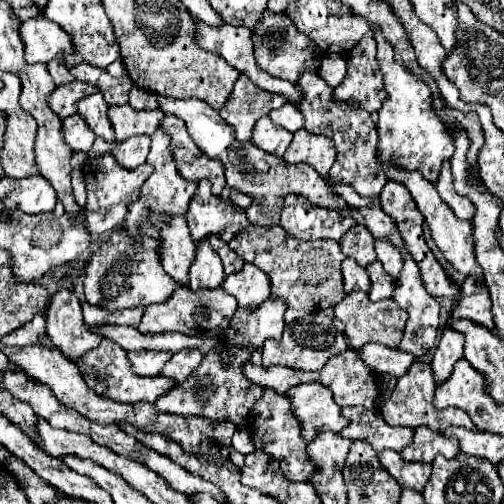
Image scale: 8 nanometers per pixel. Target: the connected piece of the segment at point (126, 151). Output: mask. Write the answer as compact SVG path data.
M132 136L130 140L124 140L120 144L104 144L104 152L112 154L122 168L138 168L146 162L148 150L150 150L150 136Z

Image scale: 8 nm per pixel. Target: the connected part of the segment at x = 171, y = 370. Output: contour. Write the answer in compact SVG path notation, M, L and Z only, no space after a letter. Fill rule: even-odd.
M184 348L180 352L176 352L172 356L172 360L166 364L166 368L162 370L164 376L170 376L174 380L178 380L178 384L182 384L202 362L202 352L196 348Z

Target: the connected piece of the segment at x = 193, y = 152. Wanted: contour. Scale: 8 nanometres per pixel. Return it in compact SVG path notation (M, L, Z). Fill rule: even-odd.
M166 116L166 120L162 122L162 128L166 128L166 132L172 138L172 152L174 152L174 160L176 160L180 176L190 182L200 182L206 178L214 184L216 194L220 194L222 188L226 186L224 164L208 158L206 154L202 154L196 148L196 144L190 140L182 120L178 120L174 116Z

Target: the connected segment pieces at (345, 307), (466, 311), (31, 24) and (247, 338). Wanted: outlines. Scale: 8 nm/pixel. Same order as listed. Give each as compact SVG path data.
M350 292L340 304L334 306L336 318L340 322L344 322L346 326L346 336L350 340L350 346L354 348L362 348L368 342L378 342L390 348L398 348L402 334L404 334L404 326L408 322L408 312L402 310L394 300L380 300L380 302L370 302L366 292Z
M466 276L466 280L462 282L462 298L458 306L454 306L452 316L470 318L476 324L482 324L488 330L492 330L494 320L492 320L490 308L492 308L492 302L490 302L490 294L484 280L480 280L478 276Z
M38 16L38 20L26 20L20 26L20 36L26 46L26 60L30 64L50 62L56 56L68 56L74 52L70 36L52 20Z
M268 298L258 308L238 308L226 336L228 344L262 348L266 338L280 340L284 330L286 302L282 298Z

